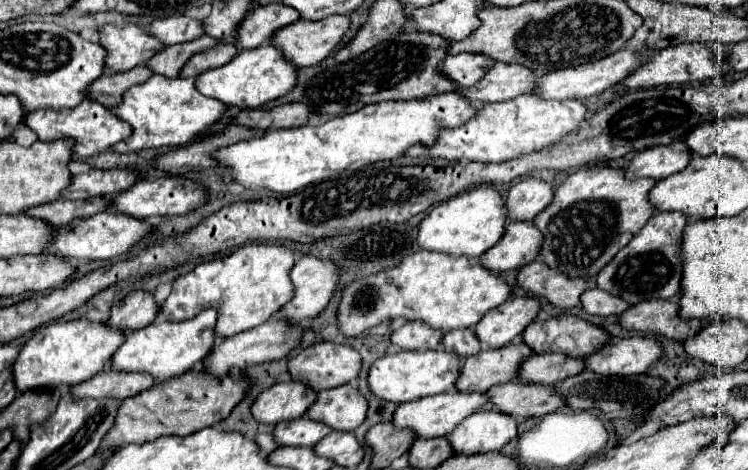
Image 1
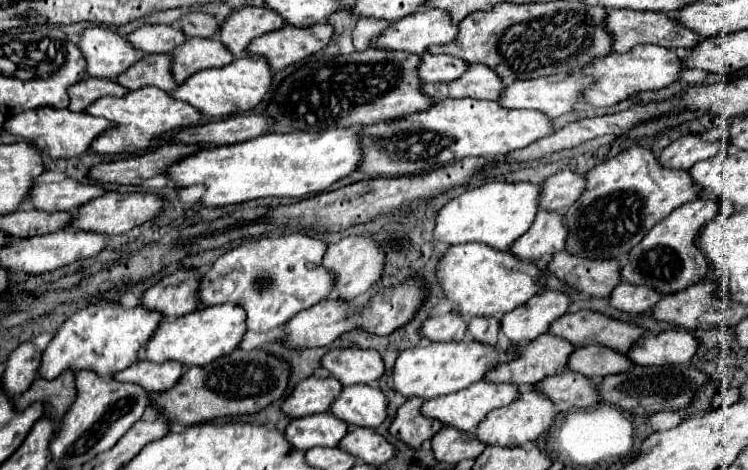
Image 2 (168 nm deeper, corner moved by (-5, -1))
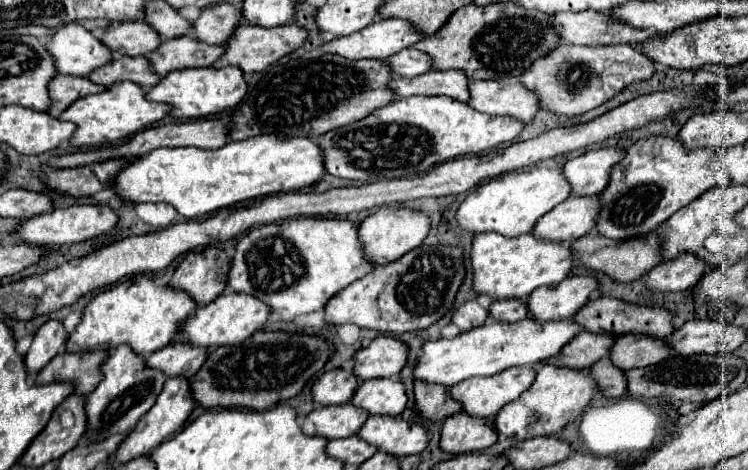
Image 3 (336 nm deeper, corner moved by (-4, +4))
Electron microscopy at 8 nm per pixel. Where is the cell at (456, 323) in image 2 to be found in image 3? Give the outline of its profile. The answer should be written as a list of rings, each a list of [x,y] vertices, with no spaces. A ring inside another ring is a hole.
[[[468,300],[464,306],[460,306],[454,312],[452,324],[456,324],[462,330],[472,330],[476,326],[482,326],[488,318],[490,318],[490,312],[486,308],[482,308],[476,300]]]

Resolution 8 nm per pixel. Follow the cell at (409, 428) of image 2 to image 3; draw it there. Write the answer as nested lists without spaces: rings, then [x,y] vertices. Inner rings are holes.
[[[416,380],[414,394],[416,394],[416,410],[420,412],[422,418],[440,422],[462,410],[460,402],[450,396],[448,386],[438,386],[438,384],[428,384],[424,380]]]

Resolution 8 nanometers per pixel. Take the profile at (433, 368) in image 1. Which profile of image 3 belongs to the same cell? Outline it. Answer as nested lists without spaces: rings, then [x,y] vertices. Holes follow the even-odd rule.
[[[488,318],[482,326],[472,328],[448,340],[440,338],[424,344],[424,354],[414,368],[414,376],[426,382],[454,386],[472,376],[492,376],[512,366],[536,366],[544,358],[560,354],[560,350],[578,334],[582,326],[570,318],[558,322],[538,322],[534,318],[524,318],[520,322],[496,322]]]

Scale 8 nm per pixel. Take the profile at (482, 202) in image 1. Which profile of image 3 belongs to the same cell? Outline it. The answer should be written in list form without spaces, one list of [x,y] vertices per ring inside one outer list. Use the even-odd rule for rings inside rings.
[[[536,166],[524,172],[510,172],[496,180],[488,180],[478,186],[460,204],[456,218],[462,228],[470,232],[498,232],[502,236],[520,236],[534,230],[536,222],[548,214],[554,206],[570,196],[572,188],[562,172],[562,168],[542,168]]]

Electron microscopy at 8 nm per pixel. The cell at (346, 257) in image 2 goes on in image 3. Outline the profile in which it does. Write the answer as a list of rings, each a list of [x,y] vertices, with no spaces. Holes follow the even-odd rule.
[[[384,206],[370,214],[360,226],[360,238],[364,242],[364,250],[374,266],[388,264],[404,256],[408,250],[420,246],[432,228],[432,220],[422,210],[402,208],[402,206]]]

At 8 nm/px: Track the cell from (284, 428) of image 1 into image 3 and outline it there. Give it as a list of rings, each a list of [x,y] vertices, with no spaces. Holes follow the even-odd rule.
[[[340,404],[340,406],[324,406],[310,412],[304,422],[302,430],[308,436],[324,436],[328,440],[334,438],[348,438],[358,434],[358,430],[368,420],[368,410],[358,408],[354,404]]]

